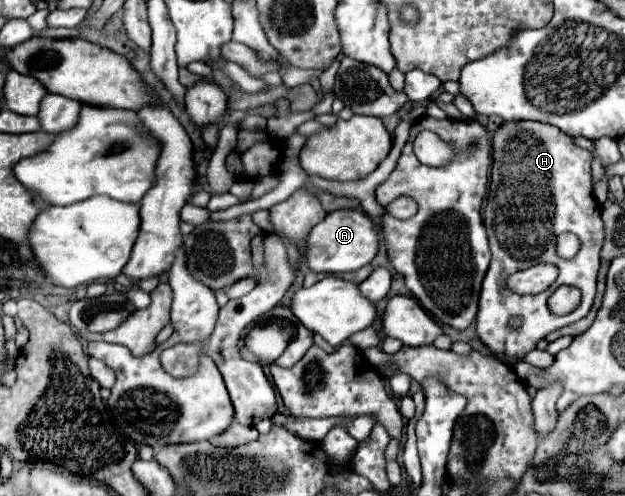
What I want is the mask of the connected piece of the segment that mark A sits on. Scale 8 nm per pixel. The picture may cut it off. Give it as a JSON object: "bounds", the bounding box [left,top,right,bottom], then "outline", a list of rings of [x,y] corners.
{"bounds":[302,209,378,273],"outline":[[[340,209],[328,213],[318,225],[312,227],[302,247],[302,255],[306,259],[308,269],[314,273],[358,271],[374,259],[378,251],[378,239],[378,227],[366,213],[358,209]]]}

